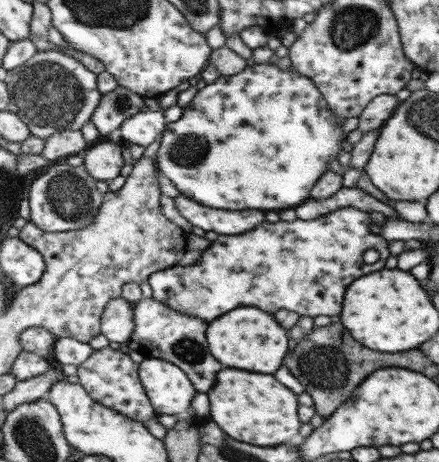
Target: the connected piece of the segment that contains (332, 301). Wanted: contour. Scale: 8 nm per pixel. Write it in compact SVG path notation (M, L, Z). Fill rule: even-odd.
M345 206L320 218L292 220L288 222L288 226L286 222L280 222L280 220L274 224L262 222L260 226L244 234L218 236L194 263L186 266L176 265L154 272L147 281L152 291L151 297L176 312L206 320L206 322L238 306L256 306L268 314L274 314L276 310L288 310L310 318L336 316L340 312L340 302L344 296L342 292L346 290L346 286L356 276L364 276L380 270L384 266L384 260L388 258L386 242L380 236L374 236L368 232L369 224L368 213ZM370 248L380 254L380 262L374 262L374 264L362 262L362 253Z

